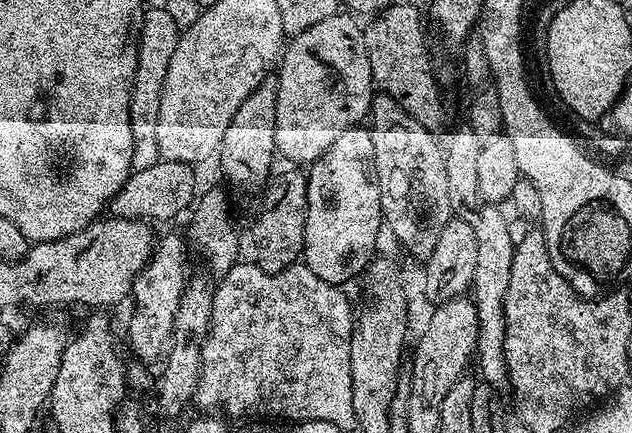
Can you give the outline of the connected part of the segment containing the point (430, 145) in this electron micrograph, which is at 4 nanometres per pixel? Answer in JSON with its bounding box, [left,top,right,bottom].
[369,93,453,261]

